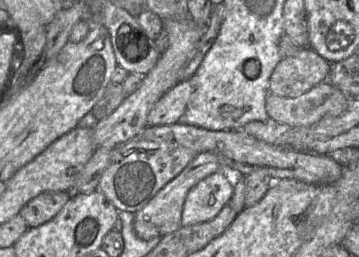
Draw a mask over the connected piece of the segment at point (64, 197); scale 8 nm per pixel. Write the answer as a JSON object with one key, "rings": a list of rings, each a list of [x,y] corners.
{"rings":[[[47,191],[40,193],[25,204],[19,215],[26,221],[29,227],[40,226],[55,217],[72,194],[65,191]]]}

